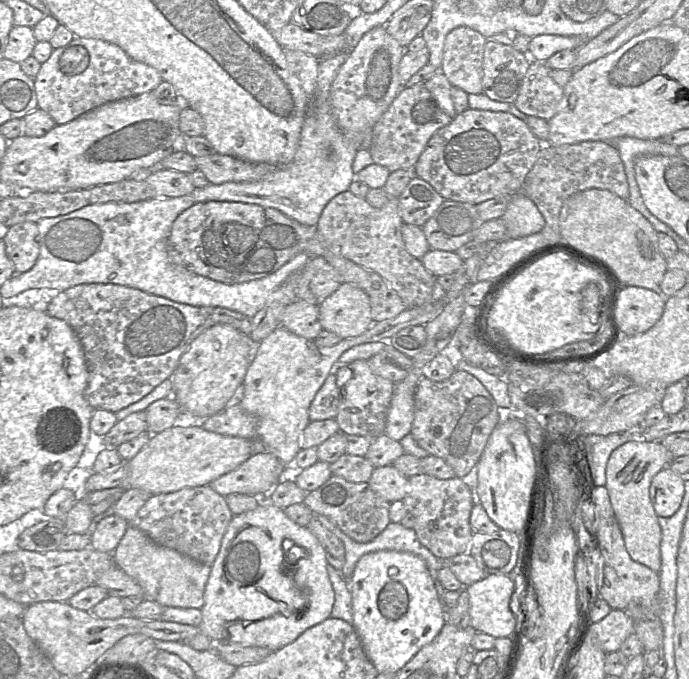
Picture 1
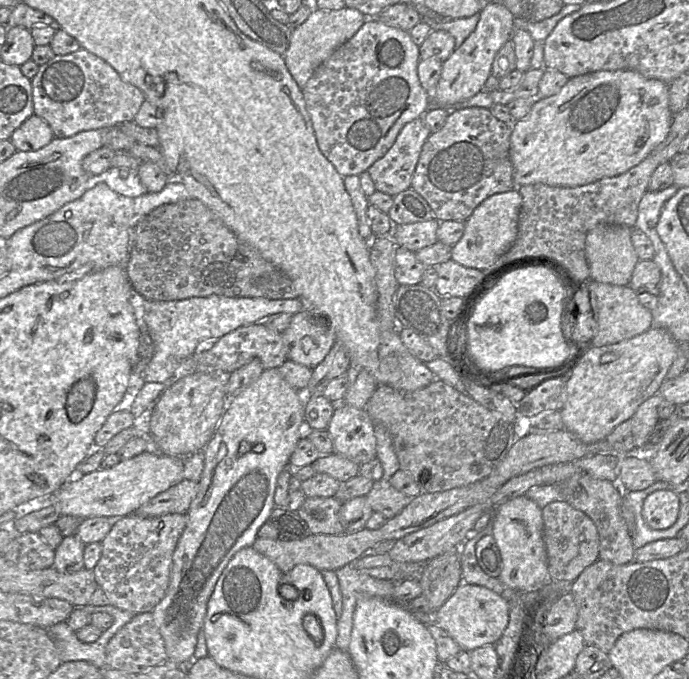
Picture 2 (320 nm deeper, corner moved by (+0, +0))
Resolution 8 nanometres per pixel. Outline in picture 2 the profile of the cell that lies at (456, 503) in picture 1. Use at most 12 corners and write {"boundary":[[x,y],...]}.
{"boundary":[[389,480],[375,481],[366,495],[375,512],[396,516],[412,498]]}

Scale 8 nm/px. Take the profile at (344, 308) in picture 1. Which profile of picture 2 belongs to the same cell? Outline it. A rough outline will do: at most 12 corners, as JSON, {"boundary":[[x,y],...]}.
{"boundary":[[301,310],[282,333],[287,359],[314,369],[336,342]]}

